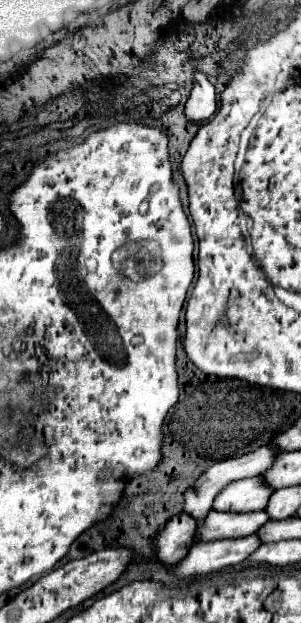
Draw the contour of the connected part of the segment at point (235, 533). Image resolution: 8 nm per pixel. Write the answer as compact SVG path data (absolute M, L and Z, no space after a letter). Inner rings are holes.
M211 510L203 520L199 520L195 540L197 542L211 542L211 540L245 538L245 536L251 536L267 520L269 520L269 516L265 512L227 514L227 512Z

